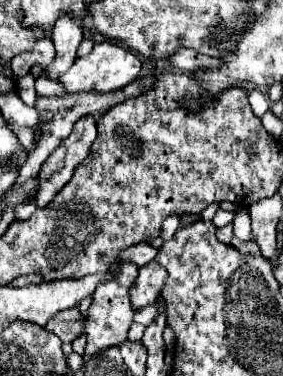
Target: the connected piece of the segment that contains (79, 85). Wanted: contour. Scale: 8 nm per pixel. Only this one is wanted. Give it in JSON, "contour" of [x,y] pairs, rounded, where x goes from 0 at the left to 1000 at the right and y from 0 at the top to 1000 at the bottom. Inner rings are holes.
{"contour":[[[339,114],[318,136],[318,146],[304,152],[276,152],[261,162],[261,173],[219,194],[219,205],[205,205],[205,215],[226,226],[233,247],[304,247],[304,242],[339,242],[339,247],[389,247],[389,242],[410,242],[410,237],[431,237],[445,226],[459,226],[481,199],[495,194],[495,157],[488,146],[431,130],[424,120],[410,114]]]}

